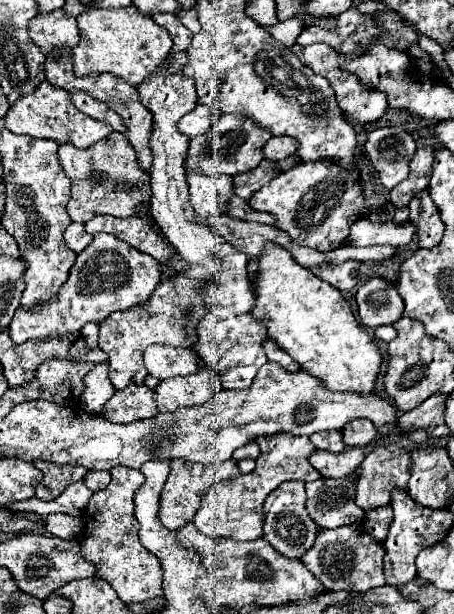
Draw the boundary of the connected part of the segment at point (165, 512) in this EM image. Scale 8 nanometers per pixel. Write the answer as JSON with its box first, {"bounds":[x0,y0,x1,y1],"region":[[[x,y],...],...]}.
{"bounds":[159,458,241,530],"region":[[[233,458],[225,460],[225,462],[215,462],[215,464],[209,464],[209,466],[203,466],[203,464],[193,464],[193,462],[187,462],[187,460],[171,460],[171,470],[169,470],[169,478],[163,486],[163,492],[161,492],[161,498],[159,498],[159,522],[167,528],[167,530],[177,530],[179,526],[183,526],[185,522],[189,522],[195,512],[199,510],[207,490],[223,480],[223,478],[229,478],[229,480],[235,480],[241,476],[241,470],[237,468],[237,462]]]}

